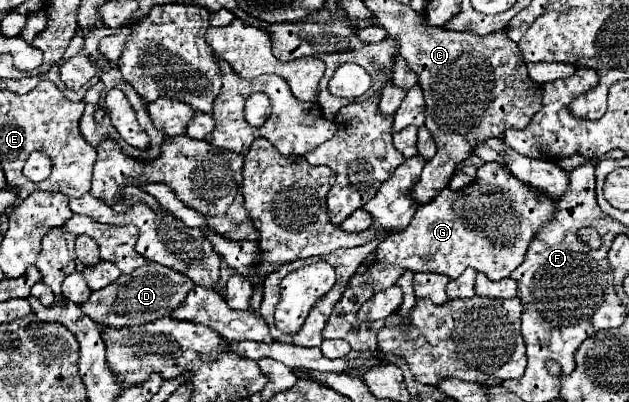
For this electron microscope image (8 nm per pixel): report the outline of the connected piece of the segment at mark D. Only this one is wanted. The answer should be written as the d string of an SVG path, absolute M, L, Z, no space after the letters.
M145 263L133 273L121 275L111 285L99 291L93 291L91 297L79 307L95 323L103 323L111 327L131 327L131 325L155 321L159 317L169 317L171 311L185 301L187 293L193 287L195 283L189 281L185 275L175 273L173 269L165 269L163 265L157 265L157 263Z

